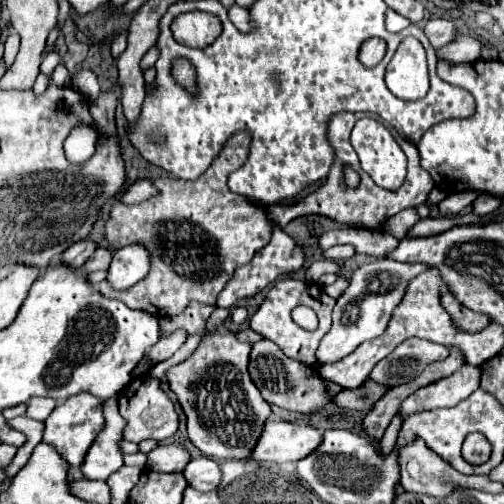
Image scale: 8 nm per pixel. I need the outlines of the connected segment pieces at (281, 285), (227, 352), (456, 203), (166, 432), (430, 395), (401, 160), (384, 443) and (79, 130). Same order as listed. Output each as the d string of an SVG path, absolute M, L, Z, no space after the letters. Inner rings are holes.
M284 277L284 279L280 279L280 281L268 291L264 303L260 305L260 309L258 309L258 311L254 313L254 317L250 319L250 327L252 327L256 333L264 335L266 339L274 341L274 343L284 351L286 357L298 359L298 361L304 363L304 365L316 365L316 361L314 361L314 349L318 347L320 339L322 339L322 337L326 335L326 331L330 329L330 315L332 315L334 303L336 303L336 301L334 301L332 297L328 297L320 285L312 285L312 283L308 283L308 281L298 281L298 279L292 279L292 277ZM298 305L306 305L306 307L310 307L310 309L316 311L316 315L318 315L318 327L316 327L314 331L306 331L306 329L298 327L298 325L292 321L290 311L292 311L294 307L298 307Z
M226 327L206 335L198 351L184 363L172 367L166 375L170 389L176 393L186 417L190 441L212 459L248 459L262 425L272 415L270 405L262 399L260 391L248 375L250 343L240 343Z
M462 191L462 193L450 193L444 201L438 203L438 209L440 209L440 215L458 215L462 213L480 193L470 193L468 191Z
M148 375L132 379L126 385L126 389L122 389L122 393L118 395L118 407L120 407L120 415L128 421L128 425L124 429L124 439L126 437L130 437L130 439L126 439L126 441L134 441L134 443L140 443L144 439L162 441L178 431L178 425L180 425L178 413L176 413L172 401L168 399L168 395L160 389L158 379L152 379Z
M462 365L450 377L444 377L436 383L420 387L414 391L400 407L402 417L408 417L416 411L426 411L434 407L454 407L462 399L470 397L480 387L480 369L472 365Z
M360 119L352 131L352 147L358 155L360 167L372 178L372 180L384 189L395 191L406 177L406 157L404 153L398 149L398 145L394 143L392 135L388 133L388 129L384 129L382 123L378 123L376 119Z
M396 414L391 420L383 438L379 443L380 449L382 453L384 453L384 455L388 455L390 451L393 449L397 440L397 436L398 436L397 434L401 428L401 425L402 425L401 417L399 414Z
M80 125L70 133L70 137L64 143L64 151L70 163L84 163L94 153L94 141L96 141L94 135L96 133L86 125Z

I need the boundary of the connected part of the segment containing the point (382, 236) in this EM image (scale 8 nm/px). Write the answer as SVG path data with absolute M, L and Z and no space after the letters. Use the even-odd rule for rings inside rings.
M348 227L328 231L326 235L320 237L322 251L340 243L350 243L356 247L358 253L366 253L366 255L374 255L382 259L386 251L392 251L394 245L398 245L398 239L384 231L366 231L366 229L348 229Z

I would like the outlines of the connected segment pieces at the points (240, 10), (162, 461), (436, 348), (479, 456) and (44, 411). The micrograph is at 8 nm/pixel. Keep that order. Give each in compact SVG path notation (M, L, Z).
M234 5L234 7L228 11L228 15L230 15L230 21L236 25L238 31L242 31L242 33L254 31L254 23L250 21L248 9L244 9L244 7L240 7L240 5Z
M158 445L148 453L148 467L158 472L182 473L188 461L190 453L178 445Z
M408 339L400 343L398 349L390 353L390 357L382 359L374 367L370 377L382 385L396 387L418 377L420 369L424 369L432 361L442 361L446 357L448 349L444 345L436 345L426 339Z
M481 433L467 435L463 442L462 455L471 464L486 462L491 454L492 447Z
M34 399L34 401L28 403L26 415L44 421L54 411L54 407L56 407L56 401L54 399Z

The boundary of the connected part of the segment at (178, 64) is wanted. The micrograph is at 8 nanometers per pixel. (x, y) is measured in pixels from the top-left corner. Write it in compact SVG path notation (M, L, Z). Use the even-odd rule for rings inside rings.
M176 59L172 63L172 77L176 79L176 83L180 83L192 95L198 93L198 87L196 87L196 69L194 69L194 65L188 59Z

